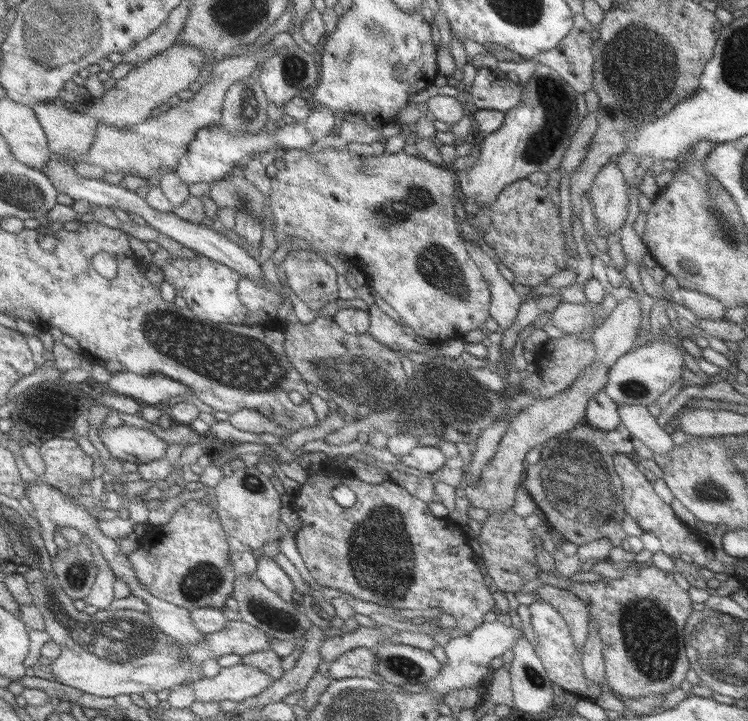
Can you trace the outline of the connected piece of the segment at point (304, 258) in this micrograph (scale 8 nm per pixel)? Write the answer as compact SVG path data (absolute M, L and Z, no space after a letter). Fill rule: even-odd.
M292 248L282 263L289 286L314 311L338 299L336 272L311 249Z

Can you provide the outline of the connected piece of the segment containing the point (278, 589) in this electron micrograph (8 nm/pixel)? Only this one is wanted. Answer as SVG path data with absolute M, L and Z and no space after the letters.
M263 556L259 560L259 572L256 576L284 600L296 603L296 593L299 591L297 585L274 558Z

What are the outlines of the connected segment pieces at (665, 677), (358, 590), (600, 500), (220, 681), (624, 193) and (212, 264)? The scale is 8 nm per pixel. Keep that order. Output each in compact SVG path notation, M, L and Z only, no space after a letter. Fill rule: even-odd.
M645 564L620 579L571 583L574 587L568 590L586 603L589 619L596 623L603 645L605 682L620 700L667 694L680 688L690 670L689 659L684 651L684 626L693 611L693 602L688 592L676 584L671 572L659 570L653 564Z
M330 465L328 470L312 474L300 487L299 495L300 496L296 499L293 499L295 503L294 506L296 506L296 510L298 510L297 514L303 521L302 528L297 532L297 545L307 568L320 585L342 591L343 593L353 596L353 598L364 600L364 602L374 602L374 604L379 604L381 609L411 608L414 610L426 610L428 608L436 608L441 613L454 616L457 620L456 628L462 630L465 634L469 634L476 627L480 626L480 624L485 621L484 615L486 615L488 611L494 610L495 602L494 598L492 598L492 592L490 592L489 586L486 586L484 582L485 576L480 573L479 567L475 563L473 555L477 553L477 550L474 543L469 539L469 536L460 536L460 532L454 534L454 528L447 526L442 518L434 517L426 503L410 495L406 489L400 487L400 485L394 483L392 480L386 480L375 485L366 484L341 467ZM341 484L345 484L356 494L356 503L350 506L350 508L341 508L331 497L331 490Z
M583 423L541 445L540 460L536 464L528 464L526 468L522 487L530 494L537 508L546 515L552 529L578 547L606 538L614 548L621 546L626 540L627 534L621 528L622 519L626 516L622 505L623 486L613 464L614 454L635 456L637 460L654 460L653 452L642 441L638 442L624 425L611 431L603 431Z
M240 663L224 667L216 678L206 678L193 683L196 700L220 703L222 700L242 702L266 692L276 680L255 666Z
M617 164L604 166L589 192L596 226L610 235L618 233L628 219L629 189Z
M198 253L196 259L176 259L171 256L163 265L165 282L172 284L198 318L208 318L221 325L244 325L249 311L240 299L240 271Z

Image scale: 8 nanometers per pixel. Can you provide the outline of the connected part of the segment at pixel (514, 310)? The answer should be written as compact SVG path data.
M458 226L458 232L460 232L460 236L464 239L464 245L466 245L466 249L468 249L470 258L472 258L476 266L480 269L485 282L488 282L488 288L490 288L490 294L492 294L490 295L489 316L498 324L498 330L503 330L500 331L500 334L504 334L504 330L508 330L510 326L514 324L516 317L518 317L519 309L524 302L522 295L519 295L518 292L515 291L514 284L510 283L508 279L500 274L498 264L482 250L479 244L472 243L470 240L464 238L461 226Z

